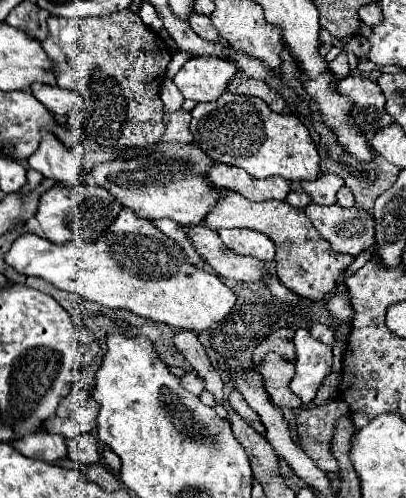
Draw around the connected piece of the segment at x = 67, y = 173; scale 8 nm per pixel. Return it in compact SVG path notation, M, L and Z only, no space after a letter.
M46 128L40 130L42 140L38 150L28 158L30 168L42 172L44 178L52 178L62 186L78 186L86 182L80 170L80 152L70 150L62 140L50 134Z

